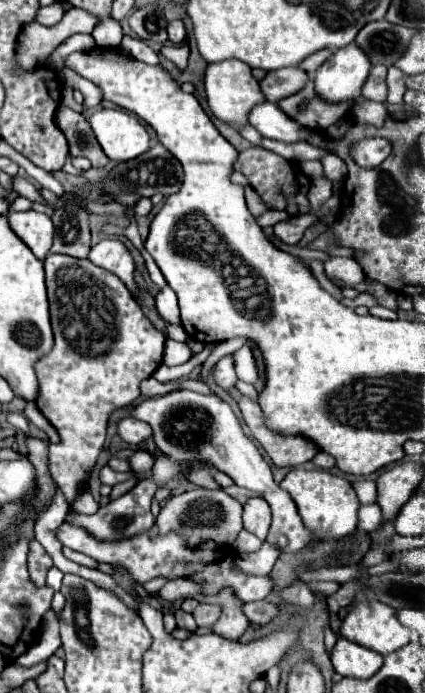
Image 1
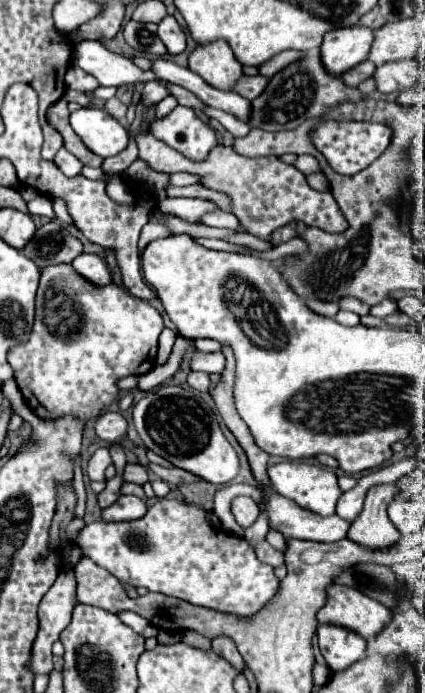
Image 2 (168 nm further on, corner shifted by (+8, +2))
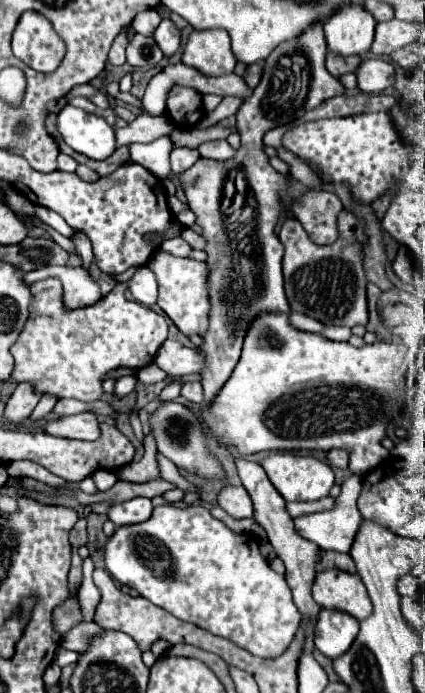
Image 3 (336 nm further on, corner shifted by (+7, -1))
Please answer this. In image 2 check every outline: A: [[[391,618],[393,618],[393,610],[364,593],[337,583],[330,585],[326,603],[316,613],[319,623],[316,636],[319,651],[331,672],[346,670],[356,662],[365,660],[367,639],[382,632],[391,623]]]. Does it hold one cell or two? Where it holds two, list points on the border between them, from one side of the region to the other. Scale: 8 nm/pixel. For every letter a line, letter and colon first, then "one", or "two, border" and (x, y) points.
A: two, border (319, 624), (326, 623), (343, 626), (366, 640)

